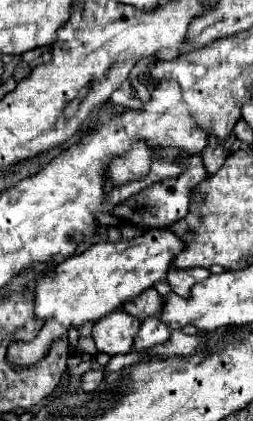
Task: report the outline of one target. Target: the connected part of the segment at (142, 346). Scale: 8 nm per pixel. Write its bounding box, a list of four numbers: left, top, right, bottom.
[133,317,169,353]

